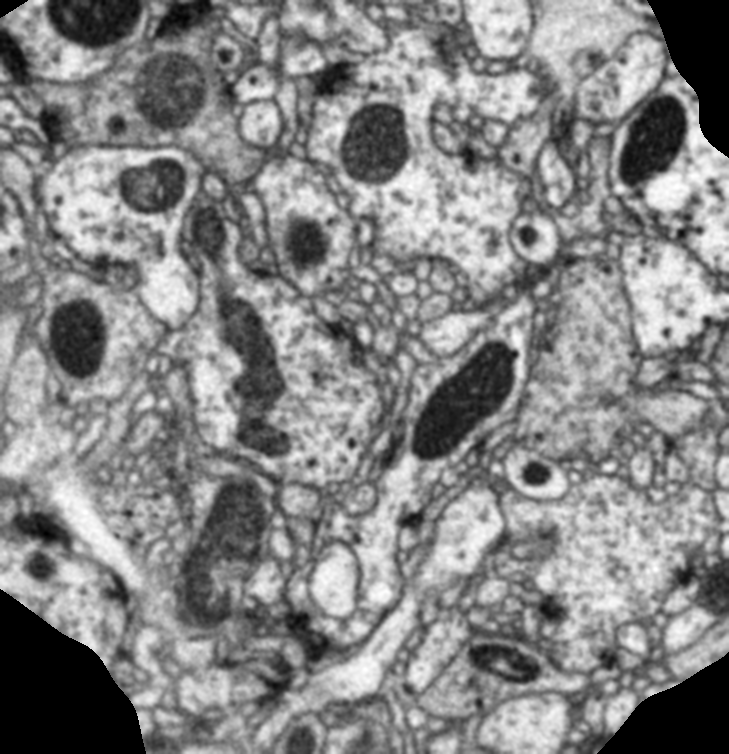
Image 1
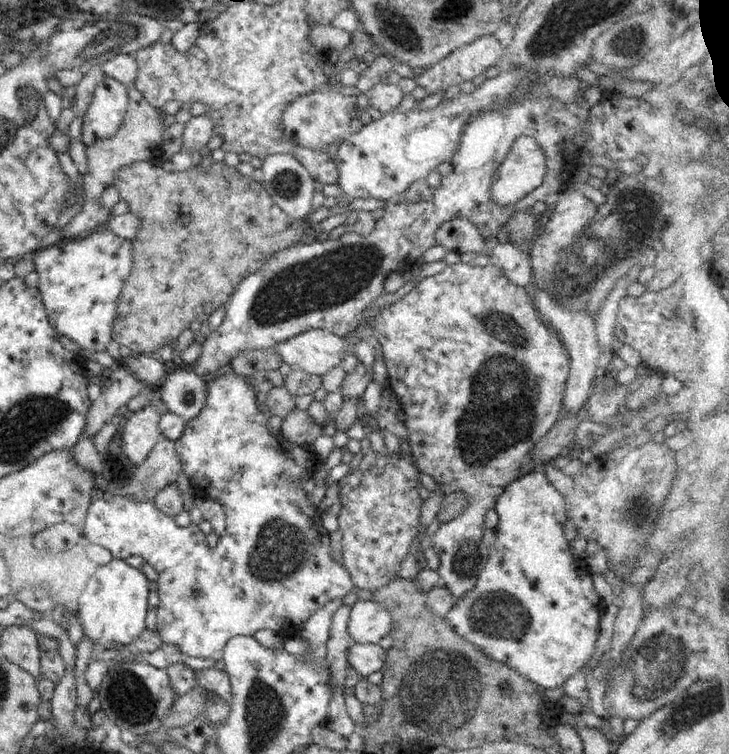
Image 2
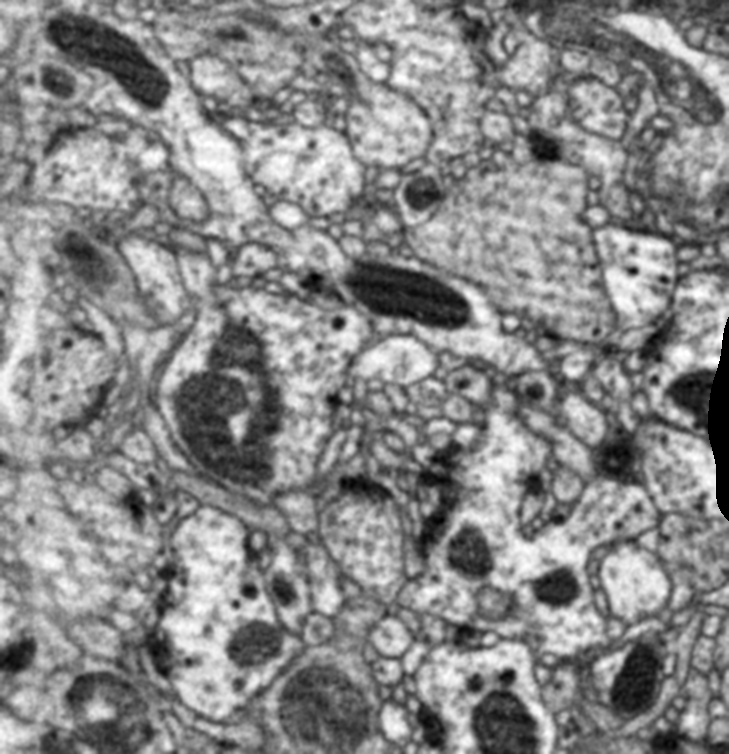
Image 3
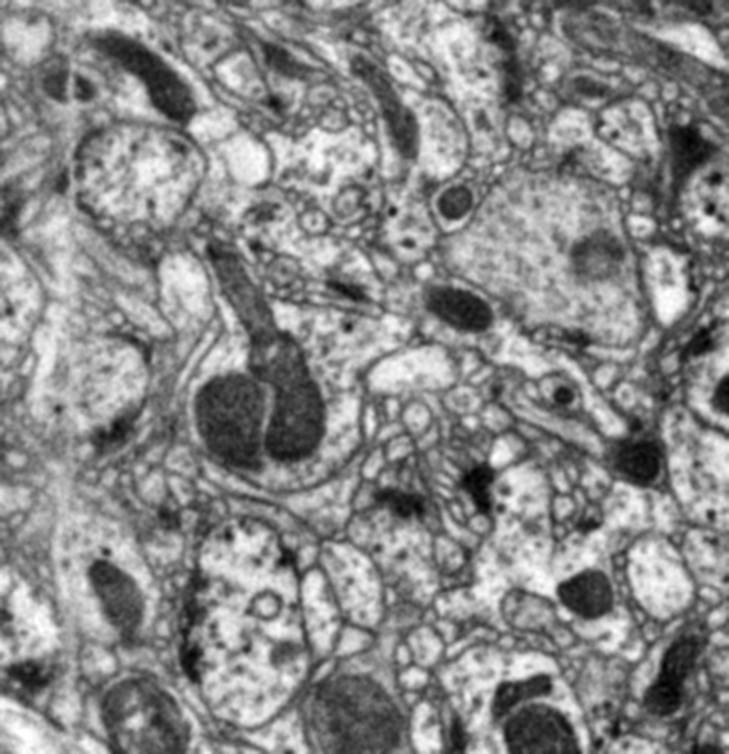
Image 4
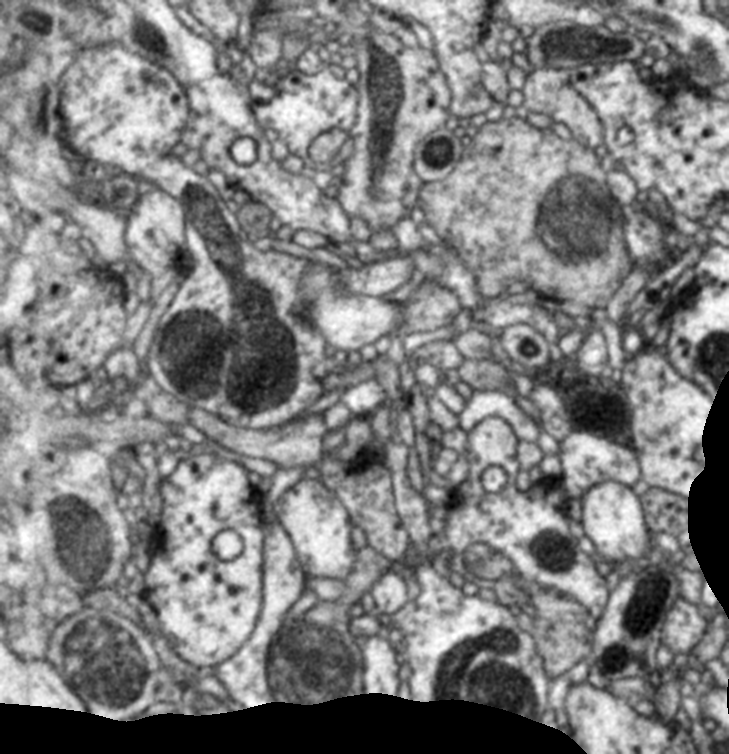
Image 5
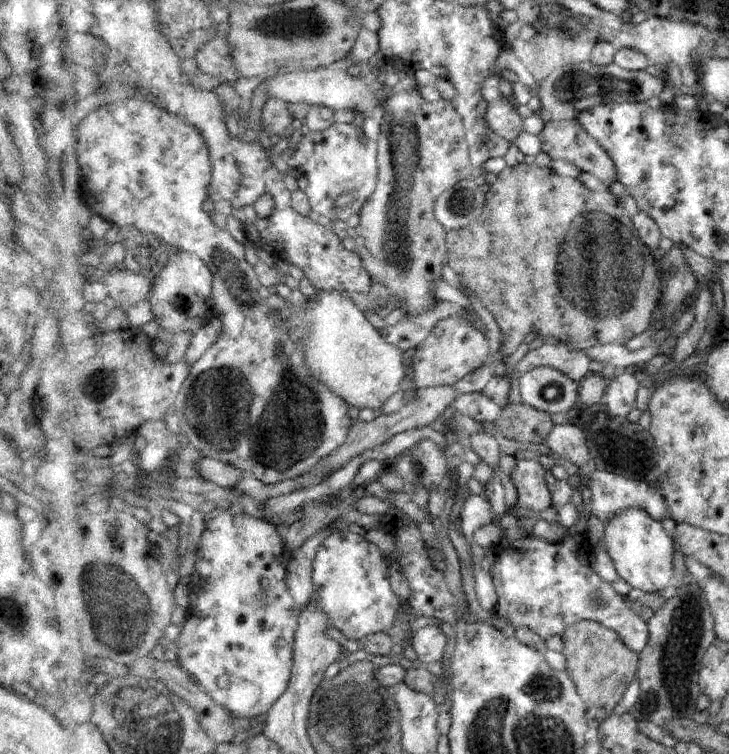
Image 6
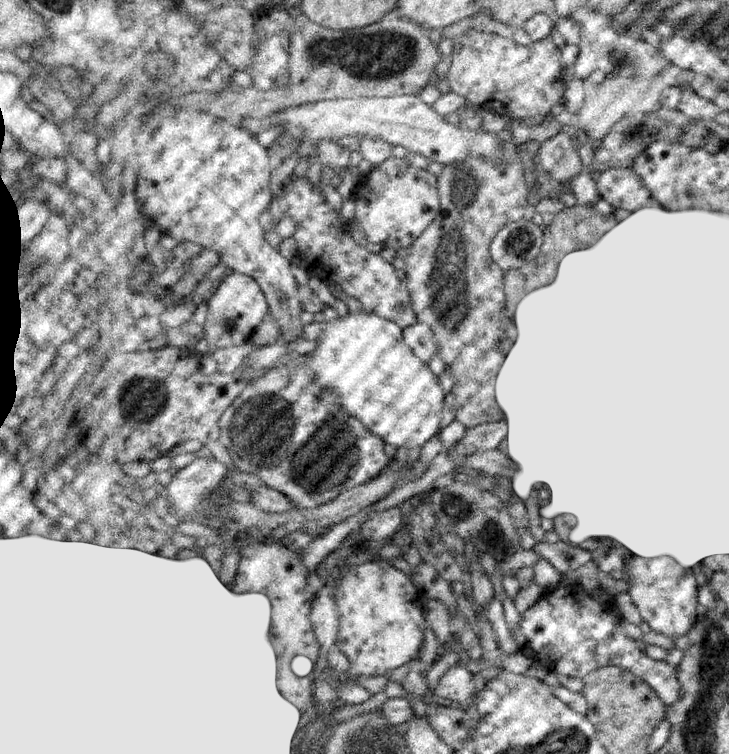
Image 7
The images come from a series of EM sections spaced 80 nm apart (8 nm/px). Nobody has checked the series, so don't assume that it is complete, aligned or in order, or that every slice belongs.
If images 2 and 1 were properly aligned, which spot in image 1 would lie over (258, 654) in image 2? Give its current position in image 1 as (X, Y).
(350, 42)

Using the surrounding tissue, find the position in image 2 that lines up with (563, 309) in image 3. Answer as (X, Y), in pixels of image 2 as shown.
(159, 314)

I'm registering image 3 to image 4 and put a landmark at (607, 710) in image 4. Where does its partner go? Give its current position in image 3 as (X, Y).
(574, 701)

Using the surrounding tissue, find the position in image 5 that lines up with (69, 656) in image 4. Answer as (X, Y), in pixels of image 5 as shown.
(31, 592)

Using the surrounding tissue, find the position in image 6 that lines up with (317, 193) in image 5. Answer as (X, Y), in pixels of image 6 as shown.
(339, 246)

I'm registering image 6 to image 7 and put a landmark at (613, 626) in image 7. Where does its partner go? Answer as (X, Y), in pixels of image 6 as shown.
(583, 578)

